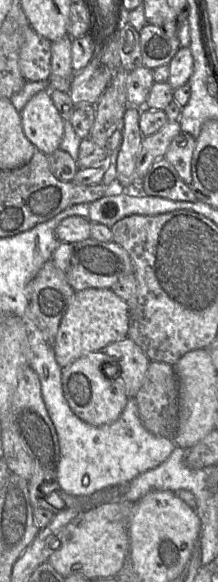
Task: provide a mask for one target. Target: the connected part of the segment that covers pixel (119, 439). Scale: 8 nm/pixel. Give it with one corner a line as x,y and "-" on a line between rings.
25,320
25,324
28,332
27,364
39,377
42,398
56,430
60,451
57,480
65,492
88,497
107,488
126,486
141,473
166,461
178,446
172,439
158,437
144,428
135,397
128,398
120,417
112,423
93,426
78,418
64,397
62,370
55,359
53,347
30,321

